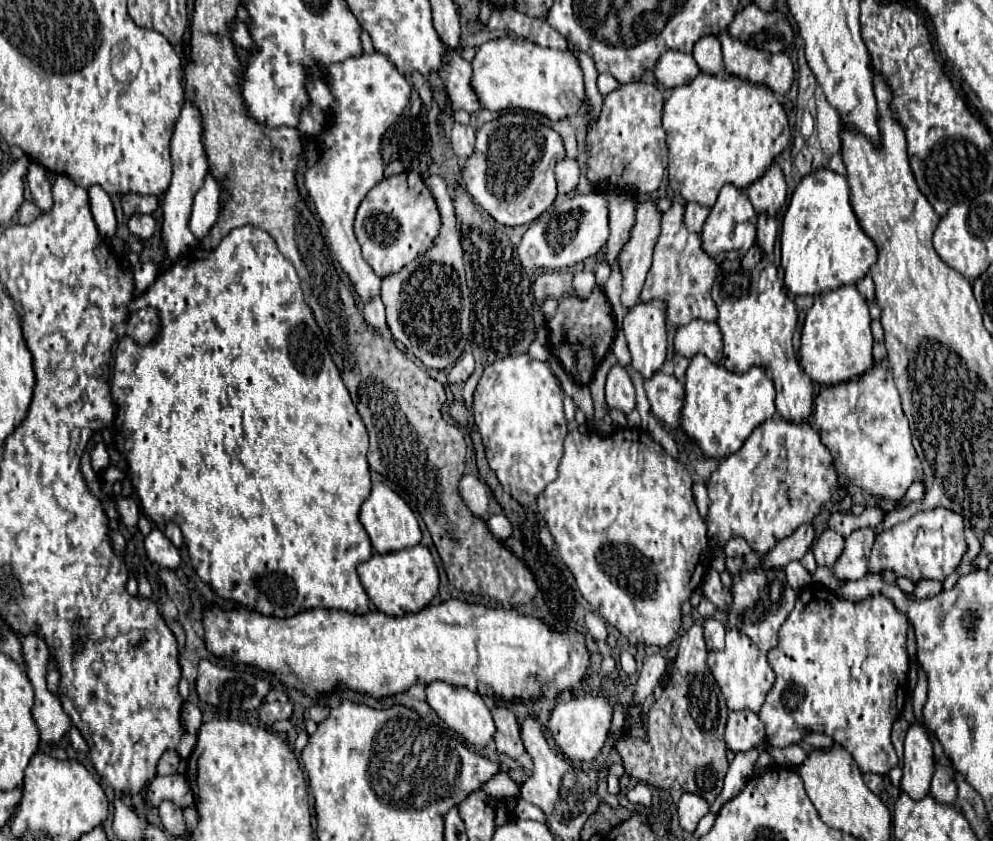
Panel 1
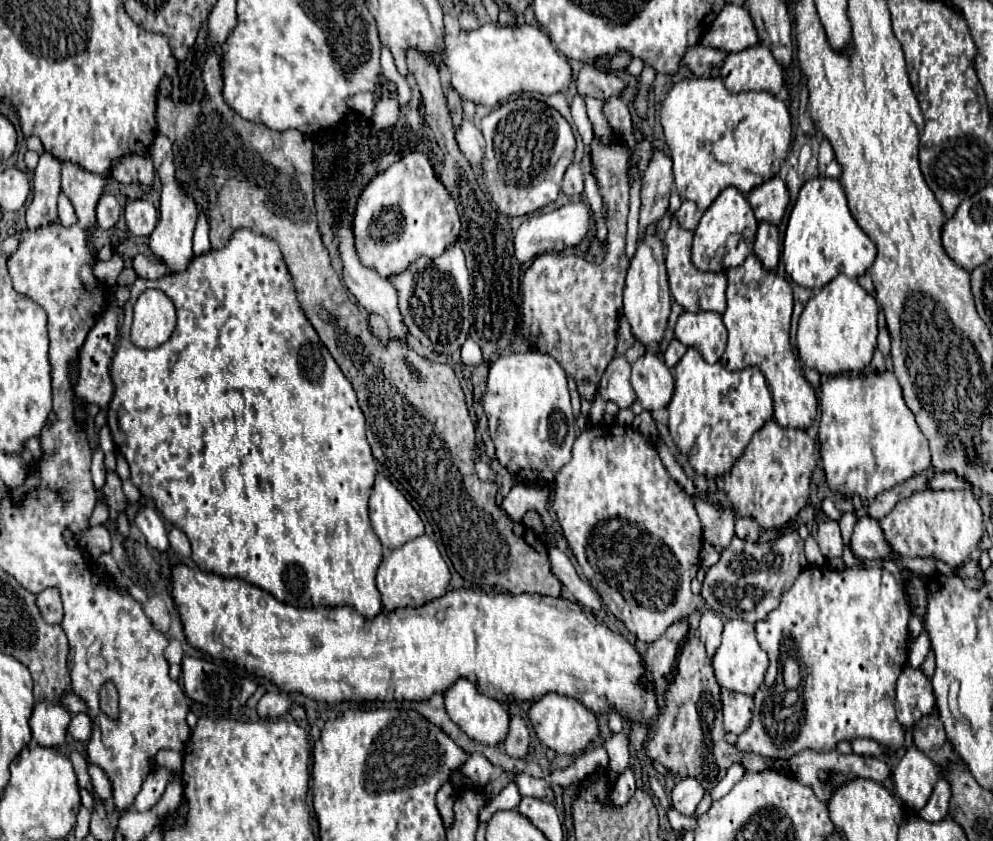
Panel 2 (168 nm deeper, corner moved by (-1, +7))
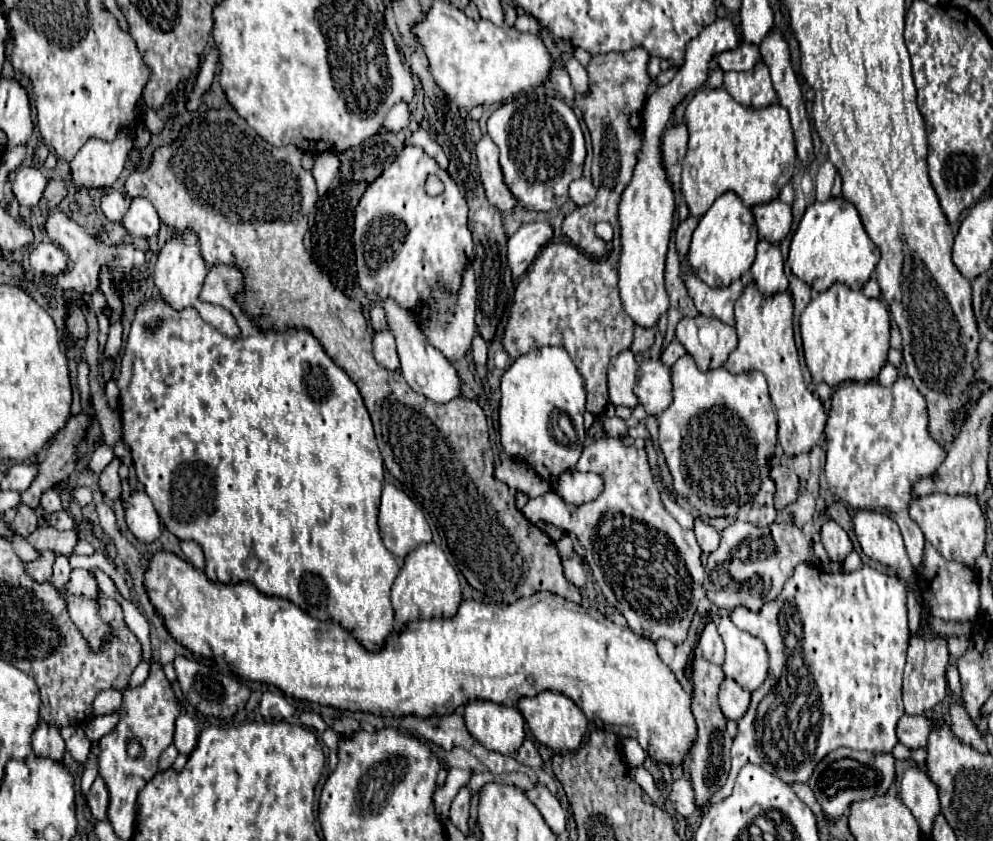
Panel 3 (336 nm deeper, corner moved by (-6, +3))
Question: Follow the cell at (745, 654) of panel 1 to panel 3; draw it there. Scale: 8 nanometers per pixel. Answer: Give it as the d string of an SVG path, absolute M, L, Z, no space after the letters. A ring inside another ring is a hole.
M727 614L719 618L717 630L727 646L727 658L723 664L725 676L733 678L741 688L753 692L767 678L769 658L765 644L745 630L739 630Z

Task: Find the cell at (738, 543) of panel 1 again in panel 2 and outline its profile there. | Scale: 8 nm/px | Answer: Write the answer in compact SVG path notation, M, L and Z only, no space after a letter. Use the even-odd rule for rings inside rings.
M738 518L736 520L736 536L740 536L740 540L756 542L760 536L760 528L752 518Z

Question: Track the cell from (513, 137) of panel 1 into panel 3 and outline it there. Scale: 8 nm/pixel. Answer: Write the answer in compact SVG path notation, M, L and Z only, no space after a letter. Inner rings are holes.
M543 92L523 94L503 104L487 120L491 140L501 150L501 168L509 190L527 210L555 210L569 198L569 184L583 174L585 138L581 124L565 100Z

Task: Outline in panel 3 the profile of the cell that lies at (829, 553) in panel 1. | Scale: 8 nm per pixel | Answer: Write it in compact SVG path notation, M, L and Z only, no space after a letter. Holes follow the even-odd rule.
M827 520L821 526L821 542L833 562L843 562L847 554L853 550L853 544L847 532L835 520Z

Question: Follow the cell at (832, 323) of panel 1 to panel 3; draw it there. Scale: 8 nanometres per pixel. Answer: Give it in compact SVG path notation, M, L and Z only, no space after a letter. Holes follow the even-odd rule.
M833 284L827 292L821 292L801 314L801 338L805 348L805 362L815 382L827 382L837 386L841 382L869 382L877 380L881 368L887 364L889 352L889 310L881 298L867 298L861 290L853 292L843 284Z

